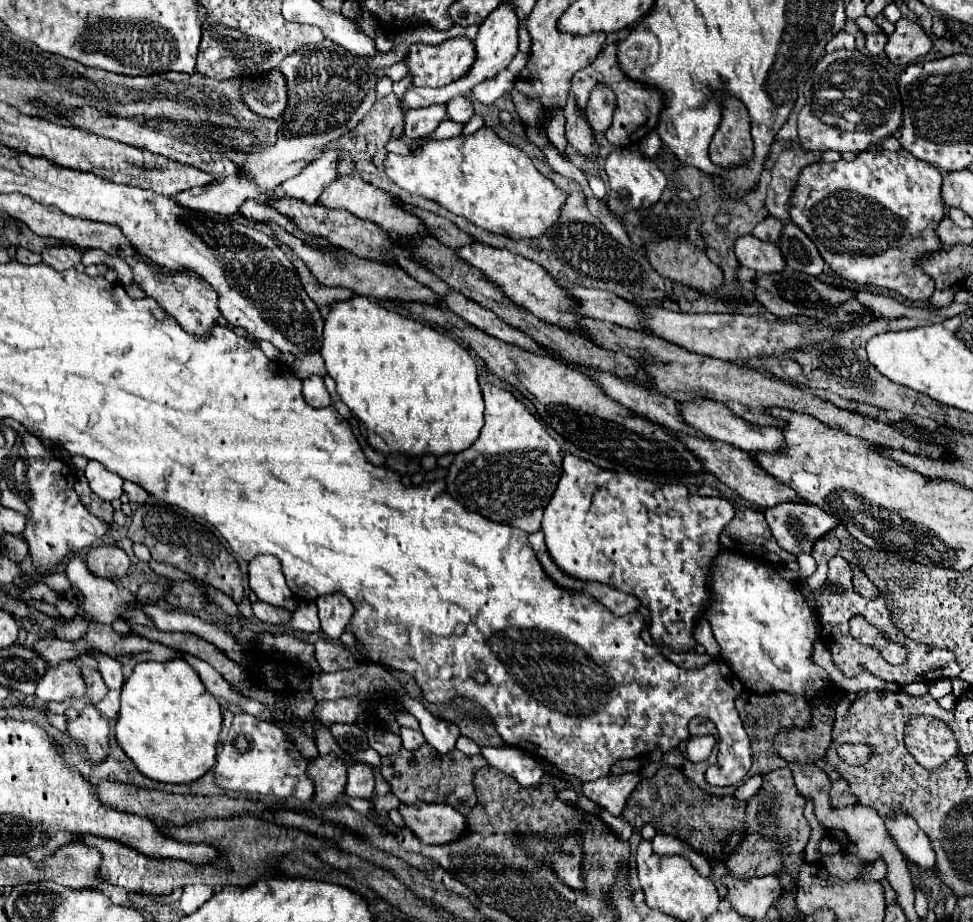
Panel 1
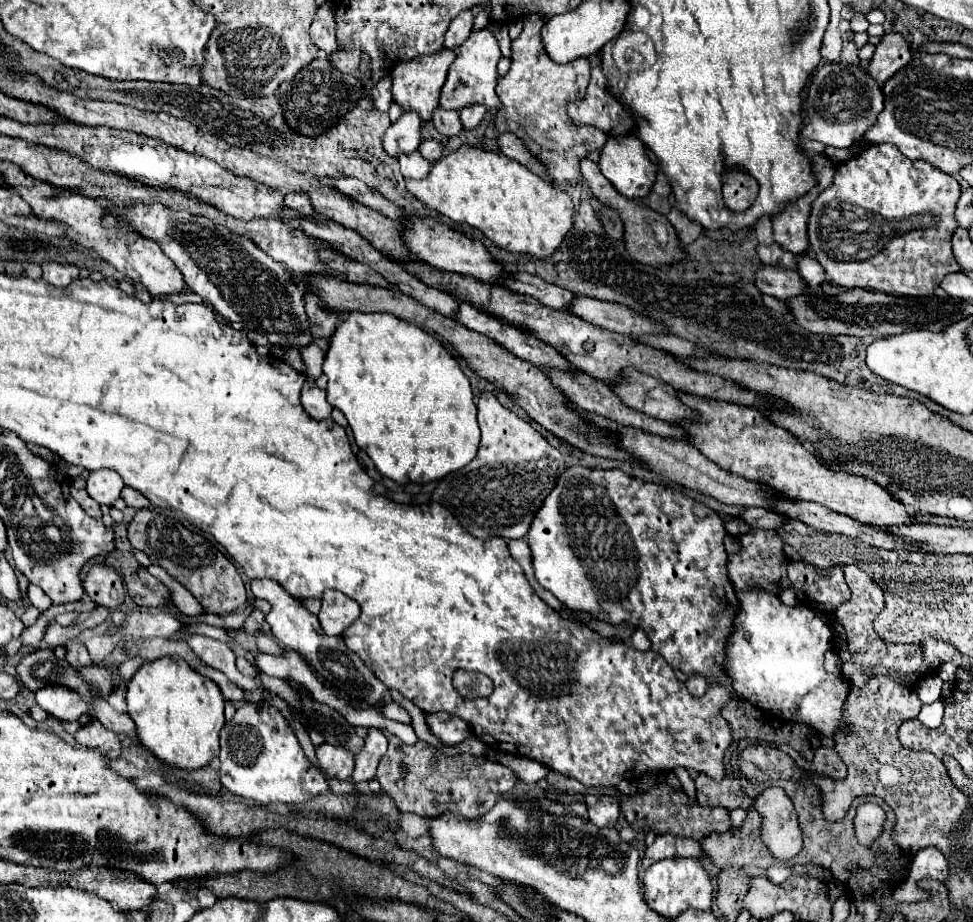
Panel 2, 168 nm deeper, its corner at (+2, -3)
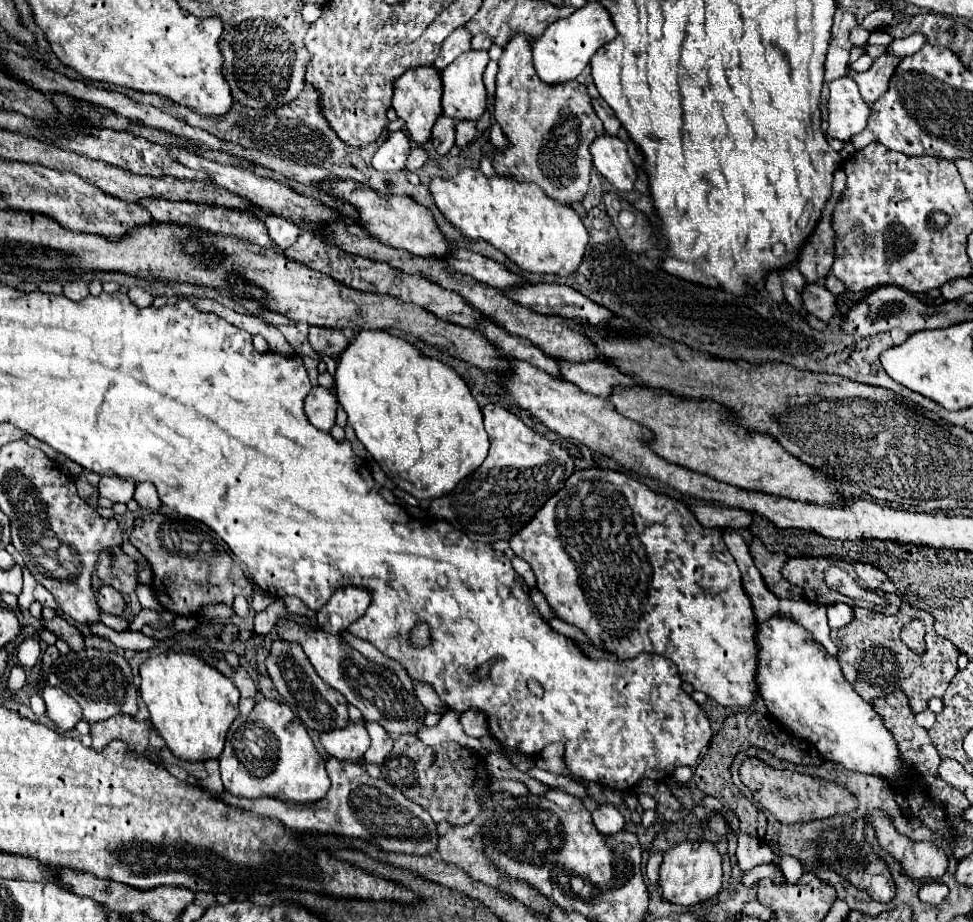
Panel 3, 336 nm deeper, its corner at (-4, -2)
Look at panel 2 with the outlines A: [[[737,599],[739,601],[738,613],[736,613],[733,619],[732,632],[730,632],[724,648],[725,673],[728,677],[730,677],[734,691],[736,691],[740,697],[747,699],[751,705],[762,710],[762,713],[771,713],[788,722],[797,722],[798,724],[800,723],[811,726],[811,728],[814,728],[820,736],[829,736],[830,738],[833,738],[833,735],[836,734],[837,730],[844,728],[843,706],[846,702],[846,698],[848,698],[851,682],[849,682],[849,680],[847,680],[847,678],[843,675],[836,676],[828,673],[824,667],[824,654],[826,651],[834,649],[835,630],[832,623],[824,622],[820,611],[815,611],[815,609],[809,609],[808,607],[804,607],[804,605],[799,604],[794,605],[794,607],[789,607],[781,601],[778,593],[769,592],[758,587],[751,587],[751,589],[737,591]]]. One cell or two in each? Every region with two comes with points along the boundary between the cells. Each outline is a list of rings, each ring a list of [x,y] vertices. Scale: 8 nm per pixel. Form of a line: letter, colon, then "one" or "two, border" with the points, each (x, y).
A: one

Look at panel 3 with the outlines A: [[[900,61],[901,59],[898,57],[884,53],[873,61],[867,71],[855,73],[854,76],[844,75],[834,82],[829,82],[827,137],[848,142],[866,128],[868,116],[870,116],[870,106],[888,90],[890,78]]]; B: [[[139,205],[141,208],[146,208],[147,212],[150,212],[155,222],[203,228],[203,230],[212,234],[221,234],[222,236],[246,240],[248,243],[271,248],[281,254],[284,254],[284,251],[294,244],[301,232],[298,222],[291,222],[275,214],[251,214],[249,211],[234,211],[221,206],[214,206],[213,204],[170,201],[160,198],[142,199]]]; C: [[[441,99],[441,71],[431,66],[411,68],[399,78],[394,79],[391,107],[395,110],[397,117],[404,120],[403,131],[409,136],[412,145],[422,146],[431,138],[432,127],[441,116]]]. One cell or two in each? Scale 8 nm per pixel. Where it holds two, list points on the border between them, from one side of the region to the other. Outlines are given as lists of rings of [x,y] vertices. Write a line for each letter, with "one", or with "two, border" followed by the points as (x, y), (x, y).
A: two, border (850, 77), (857, 85), (859, 96), (869, 106)
B: two, border (259, 214), (258, 217), (264, 224), (267, 235), (274, 244), (274, 249)
C: one

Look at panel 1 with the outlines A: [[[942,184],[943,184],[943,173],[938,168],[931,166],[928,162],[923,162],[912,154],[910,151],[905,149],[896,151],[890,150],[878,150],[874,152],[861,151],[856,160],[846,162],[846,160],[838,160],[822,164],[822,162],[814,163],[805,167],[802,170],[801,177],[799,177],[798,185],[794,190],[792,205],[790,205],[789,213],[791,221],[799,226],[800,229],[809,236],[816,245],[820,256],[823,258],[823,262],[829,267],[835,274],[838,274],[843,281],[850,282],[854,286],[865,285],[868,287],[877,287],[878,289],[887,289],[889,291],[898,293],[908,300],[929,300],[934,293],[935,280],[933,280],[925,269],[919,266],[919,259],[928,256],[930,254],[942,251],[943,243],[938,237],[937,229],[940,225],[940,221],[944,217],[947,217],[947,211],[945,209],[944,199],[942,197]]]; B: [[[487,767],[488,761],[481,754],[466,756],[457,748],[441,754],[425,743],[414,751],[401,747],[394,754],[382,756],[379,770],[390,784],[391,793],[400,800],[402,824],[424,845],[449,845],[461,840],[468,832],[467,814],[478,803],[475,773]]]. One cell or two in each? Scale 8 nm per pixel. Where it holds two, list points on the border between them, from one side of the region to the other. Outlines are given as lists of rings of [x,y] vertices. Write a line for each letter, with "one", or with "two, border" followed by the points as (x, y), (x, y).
A: one
B: two, border (400, 804), (415, 804), (418, 801), (444, 802), (449, 803), (466, 815)

